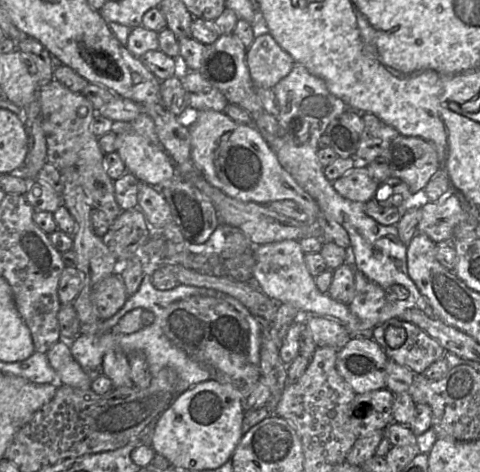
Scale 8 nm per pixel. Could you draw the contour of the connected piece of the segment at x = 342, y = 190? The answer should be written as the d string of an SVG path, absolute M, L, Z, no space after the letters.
M356 162L356 167L332 182L339 195L364 204L372 199L381 183L371 177L366 165L364 162Z

